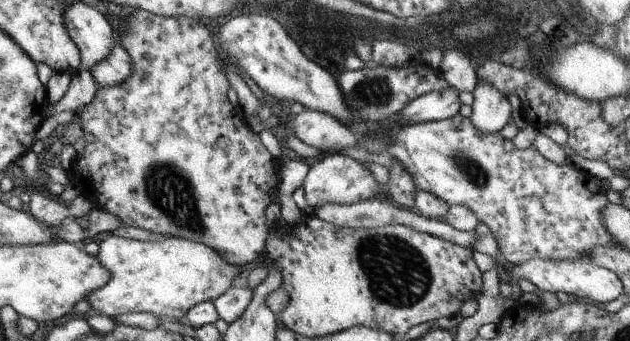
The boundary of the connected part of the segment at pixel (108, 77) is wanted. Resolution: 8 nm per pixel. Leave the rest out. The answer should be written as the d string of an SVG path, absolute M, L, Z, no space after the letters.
M113 45L107 56L91 67L91 76L97 87L118 85L131 70L131 61L121 45Z

